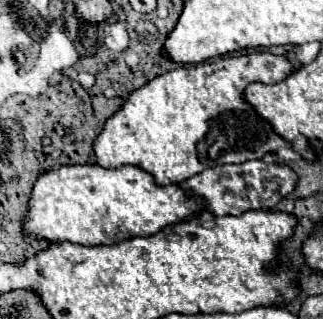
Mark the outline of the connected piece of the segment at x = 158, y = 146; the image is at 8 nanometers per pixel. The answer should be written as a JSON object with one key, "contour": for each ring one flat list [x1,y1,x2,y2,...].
{"contour":[[255,52,245,56,223,56,197,66,185,66,171,70,163,76,153,78,143,88,135,90,119,112,115,112,107,122,105,130,95,138,93,150,97,164,103,168,121,168,125,164,141,166,147,170,159,186,181,184,185,178,201,174,209,166,241,164,247,160,261,160,269,152,275,154,279,148,289,148,271,126,261,118,249,102,243,98,245,86,251,82,281,82,295,72,293,62,287,56,277,56,271,52]]}

